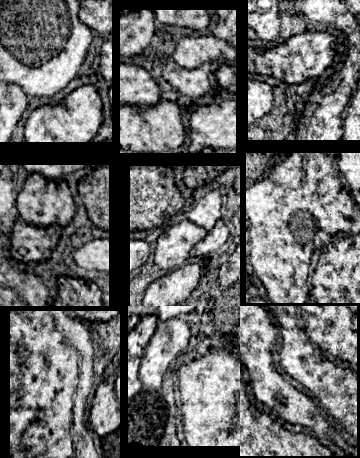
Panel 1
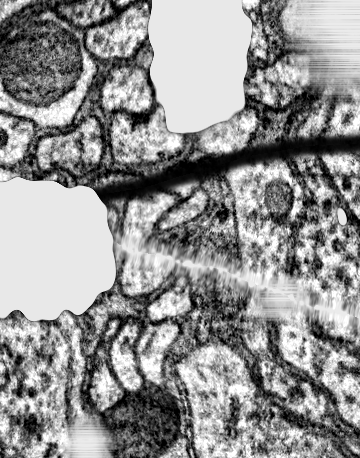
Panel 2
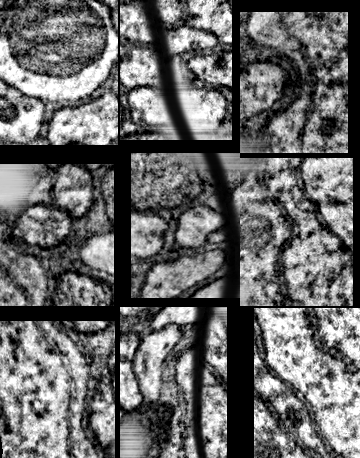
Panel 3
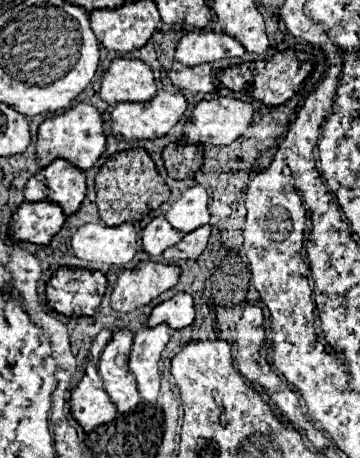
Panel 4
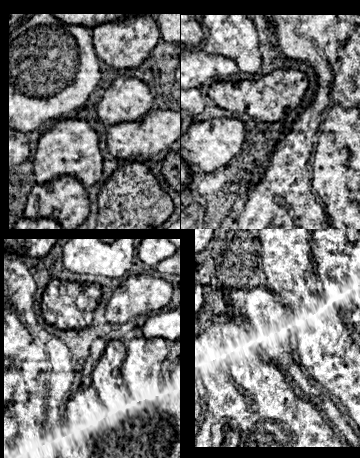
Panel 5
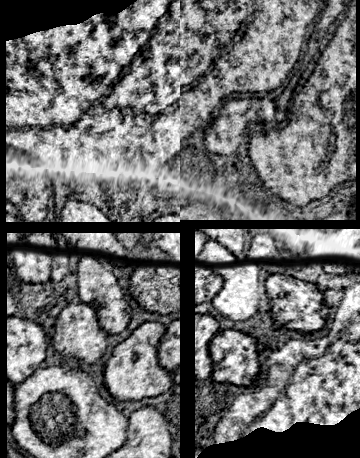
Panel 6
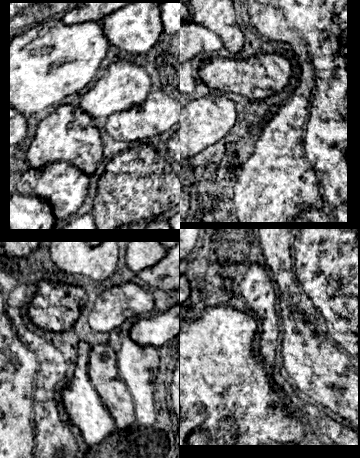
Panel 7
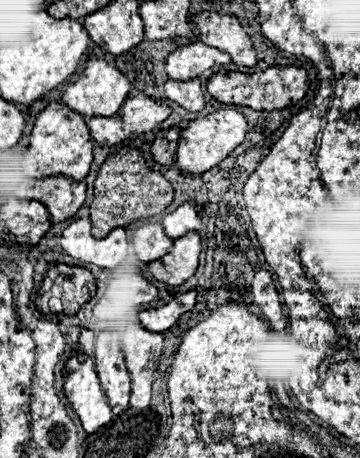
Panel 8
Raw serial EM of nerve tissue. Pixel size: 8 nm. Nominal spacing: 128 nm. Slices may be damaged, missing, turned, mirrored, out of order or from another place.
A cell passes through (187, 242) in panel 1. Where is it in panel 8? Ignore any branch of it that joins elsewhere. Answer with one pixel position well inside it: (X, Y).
(149, 242)

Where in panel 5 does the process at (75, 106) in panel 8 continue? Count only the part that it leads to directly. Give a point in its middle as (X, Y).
(127, 100)

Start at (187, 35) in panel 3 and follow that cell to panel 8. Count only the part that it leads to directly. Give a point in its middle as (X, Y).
(185, 64)

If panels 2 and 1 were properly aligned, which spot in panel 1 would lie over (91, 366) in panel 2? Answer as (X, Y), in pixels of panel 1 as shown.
(94, 386)

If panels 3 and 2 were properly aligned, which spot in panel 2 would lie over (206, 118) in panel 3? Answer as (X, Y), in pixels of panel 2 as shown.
(235, 141)

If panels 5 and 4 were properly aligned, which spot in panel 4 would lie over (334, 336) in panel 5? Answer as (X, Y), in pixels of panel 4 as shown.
(313, 350)

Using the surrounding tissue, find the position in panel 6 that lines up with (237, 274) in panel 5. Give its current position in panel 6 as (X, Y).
(209, 167)

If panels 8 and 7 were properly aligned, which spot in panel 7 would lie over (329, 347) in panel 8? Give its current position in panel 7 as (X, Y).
(326, 338)

